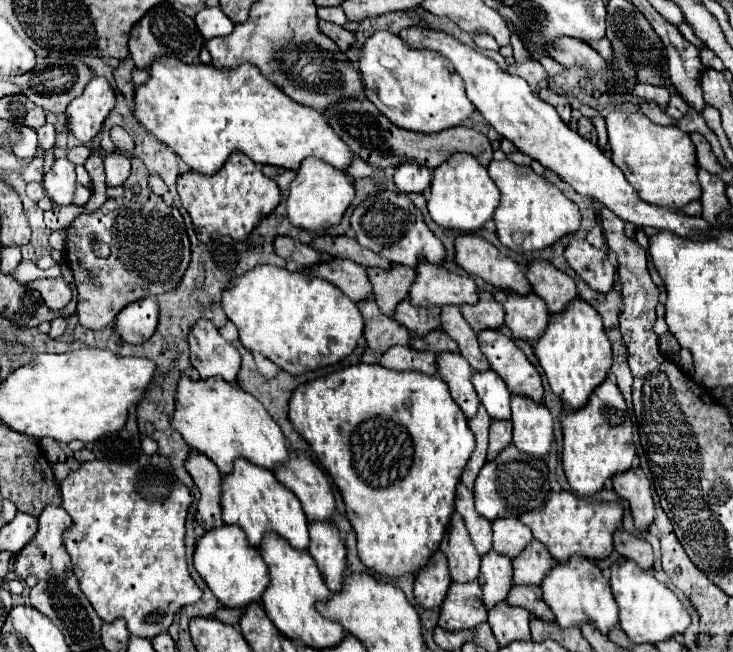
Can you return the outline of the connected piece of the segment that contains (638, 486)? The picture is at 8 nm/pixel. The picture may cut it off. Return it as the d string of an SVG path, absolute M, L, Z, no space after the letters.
M629 468L629 472L613 476L613 488L621 498L629 502L635 528L639 532L643 532L647 526L653 524L655 518L653 496L649 490L649 480L641 468Z

